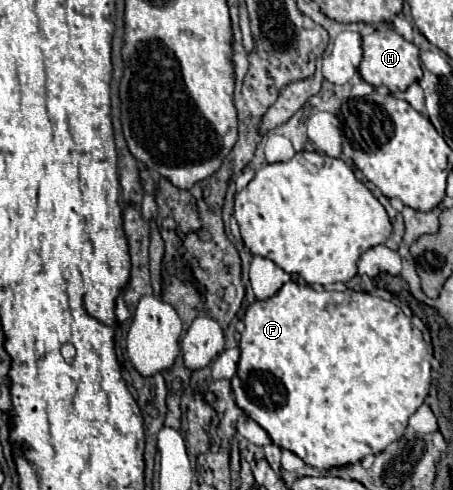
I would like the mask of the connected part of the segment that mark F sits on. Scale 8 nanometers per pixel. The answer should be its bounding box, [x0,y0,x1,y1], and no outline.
[230,280,433,470]

